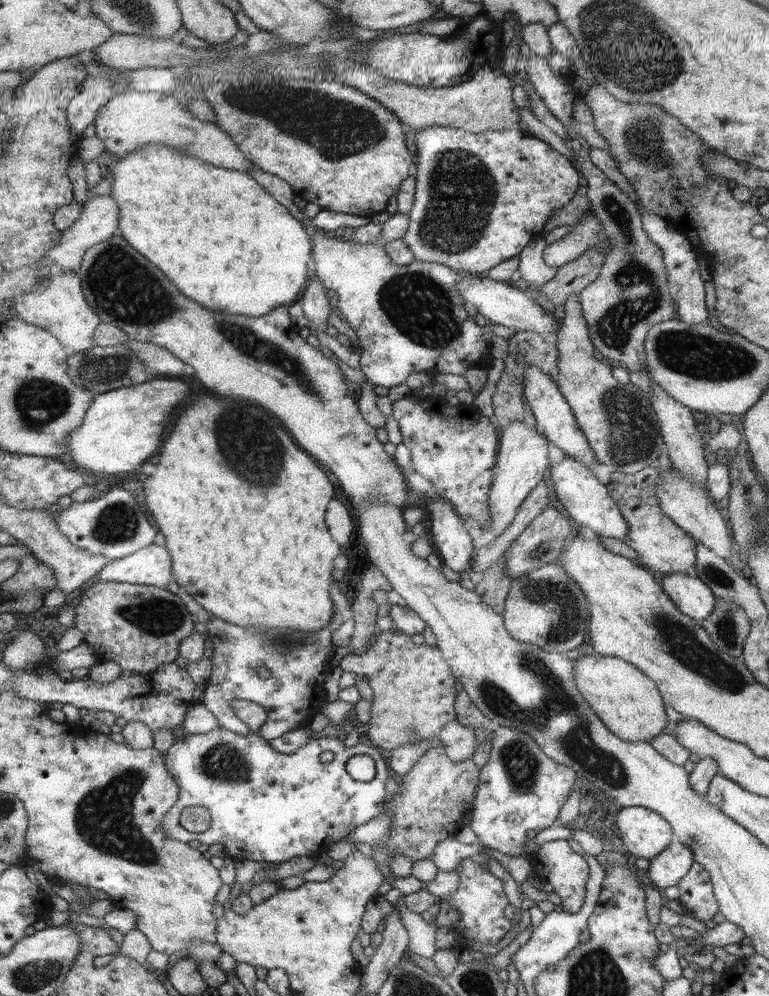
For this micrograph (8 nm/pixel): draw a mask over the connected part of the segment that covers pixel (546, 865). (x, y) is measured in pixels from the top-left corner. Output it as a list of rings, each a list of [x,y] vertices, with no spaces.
[[[555,839],[544,842],[530,855],[530,865],[534,876],[541,882],[551,884],[553,892],[561,899],[562,910],[565,913],[577,912],[586,895],[586,882],[588,879],[588,865],[581,855],[575,853],[568,842]]]

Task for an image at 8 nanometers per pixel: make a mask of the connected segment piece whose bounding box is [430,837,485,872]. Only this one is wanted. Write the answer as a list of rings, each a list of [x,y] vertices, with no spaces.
[[[447,837],[438,842],[430,858],[438,870],[449,872],[457,868],[463,859],[474,858],[484,852],[483,847],[477,843],[463,844],[454,837]]]

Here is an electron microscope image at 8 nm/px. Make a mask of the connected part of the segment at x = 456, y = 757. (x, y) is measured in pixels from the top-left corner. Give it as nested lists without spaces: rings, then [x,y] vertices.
[[[457,720],[446,722],[438,733],[437,741],[443,744],[443,751],[449,756],[451,762],[461,763],[473,757],[477,737],[471,729],[465,728]]]

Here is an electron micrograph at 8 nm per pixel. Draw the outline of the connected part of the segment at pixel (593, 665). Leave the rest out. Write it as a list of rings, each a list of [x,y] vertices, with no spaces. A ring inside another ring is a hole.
[[[589,654],[573,660],[575,664],[575,686],[596,715],[601,719],[603,726],[612,731],[623,742],[646,742],[653,740],[654,736],[661,734],[661,730],[667,725],[668,720],[663,711],[663,699],[661,692],[654,686],[649,678],[631,663],[621,658],[609,658],[601,654]]]

